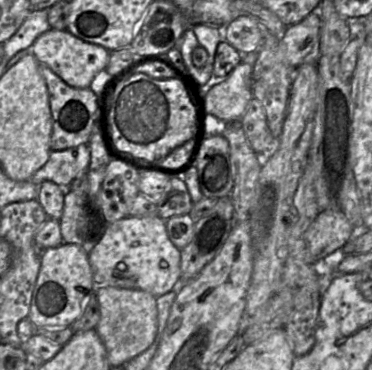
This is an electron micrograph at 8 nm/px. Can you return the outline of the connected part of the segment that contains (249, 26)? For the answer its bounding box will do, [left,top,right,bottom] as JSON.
[223,16,263,54]

